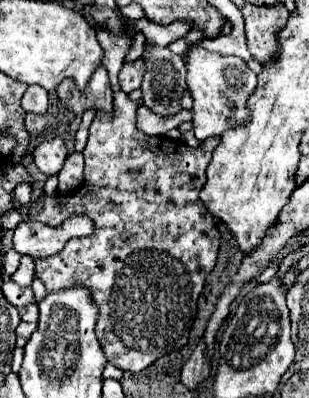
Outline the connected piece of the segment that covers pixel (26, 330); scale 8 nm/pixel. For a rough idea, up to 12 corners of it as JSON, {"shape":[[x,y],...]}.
{"shape":[[20,322],[16,344],[22,348],[30,340],[36,324]]}

